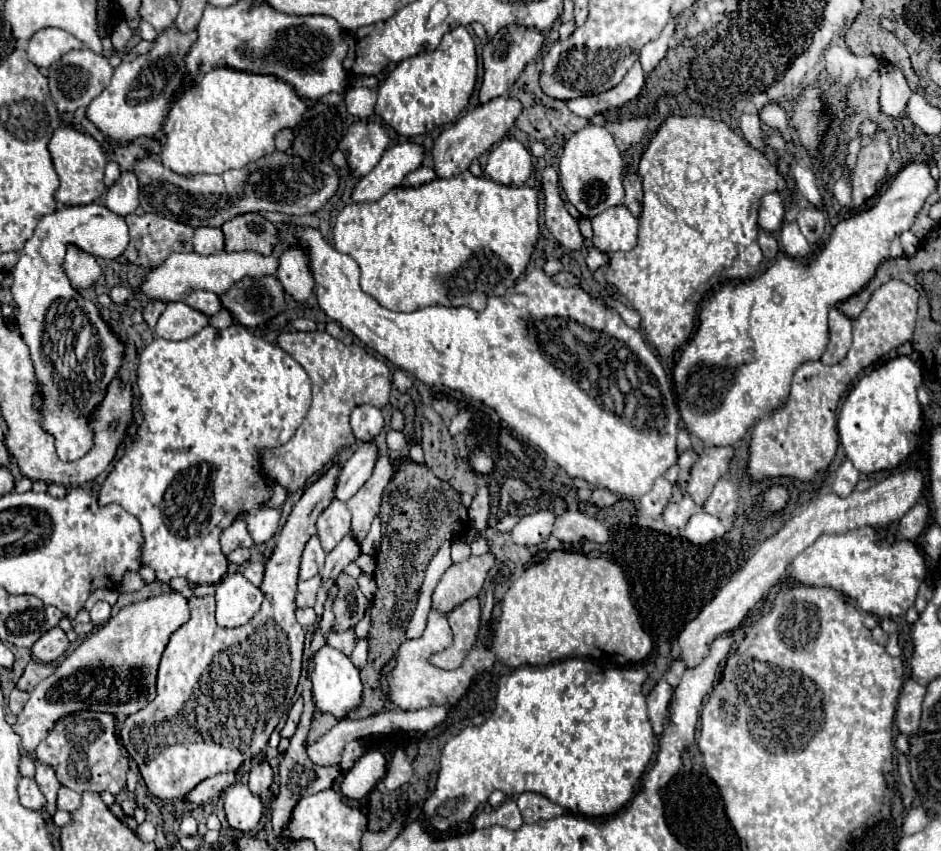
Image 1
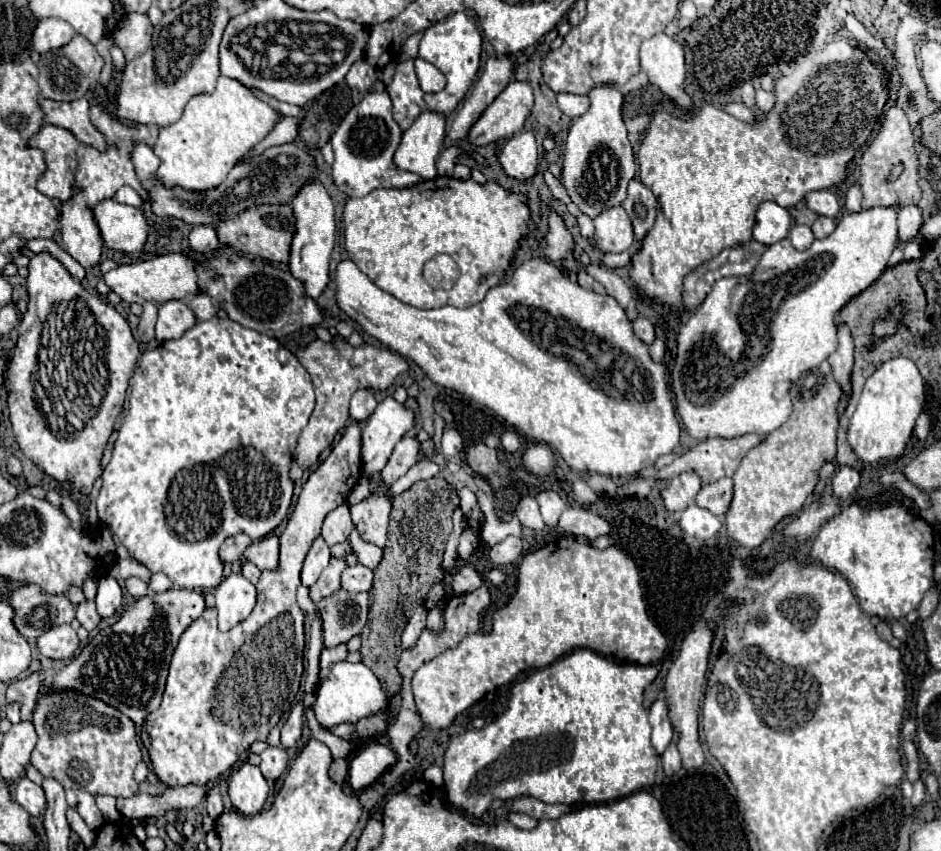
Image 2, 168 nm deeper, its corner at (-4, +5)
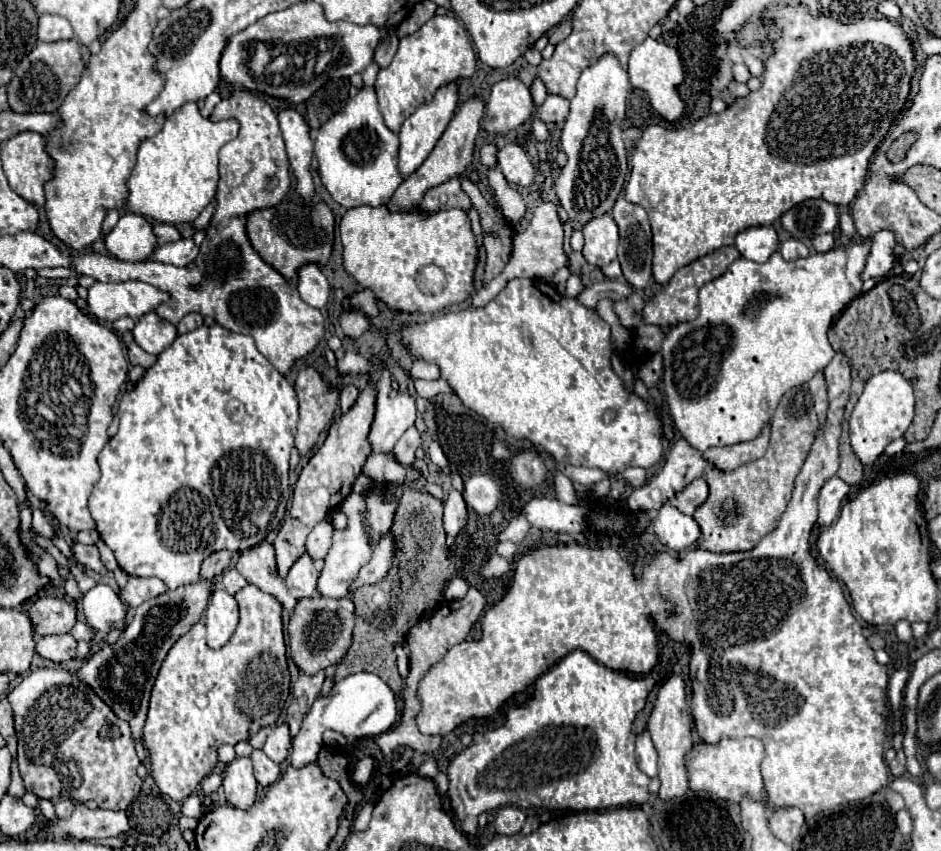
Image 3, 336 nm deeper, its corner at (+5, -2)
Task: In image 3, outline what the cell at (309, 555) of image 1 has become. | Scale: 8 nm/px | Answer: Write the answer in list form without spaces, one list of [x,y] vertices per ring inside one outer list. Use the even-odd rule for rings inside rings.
[[[304,554],[294,562],[294,566],[290,568],[284,582],[286,582],[288,592],[296,600],[300,600],[300,598],[308,598],[314,594],[316,578],[318,578],[318,570],[314,566],[314,560],[310,560],[310,556]]]

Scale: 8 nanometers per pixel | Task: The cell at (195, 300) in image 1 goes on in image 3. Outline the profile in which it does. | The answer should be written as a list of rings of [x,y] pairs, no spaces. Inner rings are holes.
[[[190,312],[190,314],[186,314],[180,322],[178,322],[178,334],[184,334],[184,332],[190,332],[190,330],[194,330],[194,328],[198,328],[198,326],[202,326],[202,322],[204,322],[204,318],[202,318],[202,314],[196,314],[196,312]]]

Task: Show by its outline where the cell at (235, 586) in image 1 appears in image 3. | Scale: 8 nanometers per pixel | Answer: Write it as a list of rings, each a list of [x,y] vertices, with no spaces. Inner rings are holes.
[[[216,588],[206,608],[206,640],[210,648],[224,646],[238,624],[238,602],[224,588]]]

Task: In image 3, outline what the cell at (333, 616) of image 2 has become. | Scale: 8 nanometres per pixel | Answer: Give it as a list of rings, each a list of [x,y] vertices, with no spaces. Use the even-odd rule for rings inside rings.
[[[310,596],[298,600],[294,614],[290,618],[290,656],[294,658],[296,666],[306,674],[316,674],[330,664],[338,664],[342,656],[348,652],[352,644],[352,628],[354,628],[354,604],[346,598],[324,598],[324,596]]]

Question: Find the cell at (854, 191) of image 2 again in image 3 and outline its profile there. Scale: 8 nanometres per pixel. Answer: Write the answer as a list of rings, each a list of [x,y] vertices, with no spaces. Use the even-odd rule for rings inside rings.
[[[842,212],[842,214],[840,214],[840,230],[842,230],[842,234],[848,236],[848,238],[852,238],[854,232],[856,232],[854,220],[852,220],[852,216],[850,216],[848,212]]]

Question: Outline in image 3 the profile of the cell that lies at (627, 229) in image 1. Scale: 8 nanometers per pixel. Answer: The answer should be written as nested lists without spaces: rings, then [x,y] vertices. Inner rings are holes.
[[[610,214],[592,218],[584,226],[584,258],[594,266],[610,264],[616,258],[618,226]]]

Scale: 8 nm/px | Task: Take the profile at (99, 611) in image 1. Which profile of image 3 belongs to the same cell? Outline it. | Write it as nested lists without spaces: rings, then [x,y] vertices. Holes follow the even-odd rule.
[[[96,584],[88,594],[84,594],[82,606],[86,622],[94,630],[110,632],[112,628],[126,626],[124,604],[118,598],[118,594],[106,584]]]

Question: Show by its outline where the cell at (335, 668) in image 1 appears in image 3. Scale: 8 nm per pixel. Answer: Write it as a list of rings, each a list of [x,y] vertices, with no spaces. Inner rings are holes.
[[[370,672],[350,674],[342,678],[340,682],[336,682],[326,696],[318,696],[314,700],[312,708],[304,716],[298,736],[292,742],[290,762],[298,768],[308,762],[314,762],[322,748],[324,730],[336,730],[336,732],[342,732],[344,736],[354,736],[354,738],[378,736],[392,728],[392,724],[396,722],[396,716],[398,716],[398,708],[396,708],[394,692],[386,686],[386,682],[382,682],[376,674],[370,674]]]

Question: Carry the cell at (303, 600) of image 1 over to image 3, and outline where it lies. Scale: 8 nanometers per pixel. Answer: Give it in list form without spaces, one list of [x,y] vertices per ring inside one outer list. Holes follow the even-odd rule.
[[[350,492],[350,496],[346,496],[346,500],[342,502],[342,510],[348,516],[348,528],[346,530],[334,530],[334,544],[324,558],[324,568],[322,568],[322,574],[318,578],[318,586],[316,586],[324,598],[346,596],[348,584],[356,578],[358,570],[372,558],[372,552],[374,552],[374,546],[368,544],[368,536],[362,528],[362,510],[364,510],[362,496],[356,492]]]

